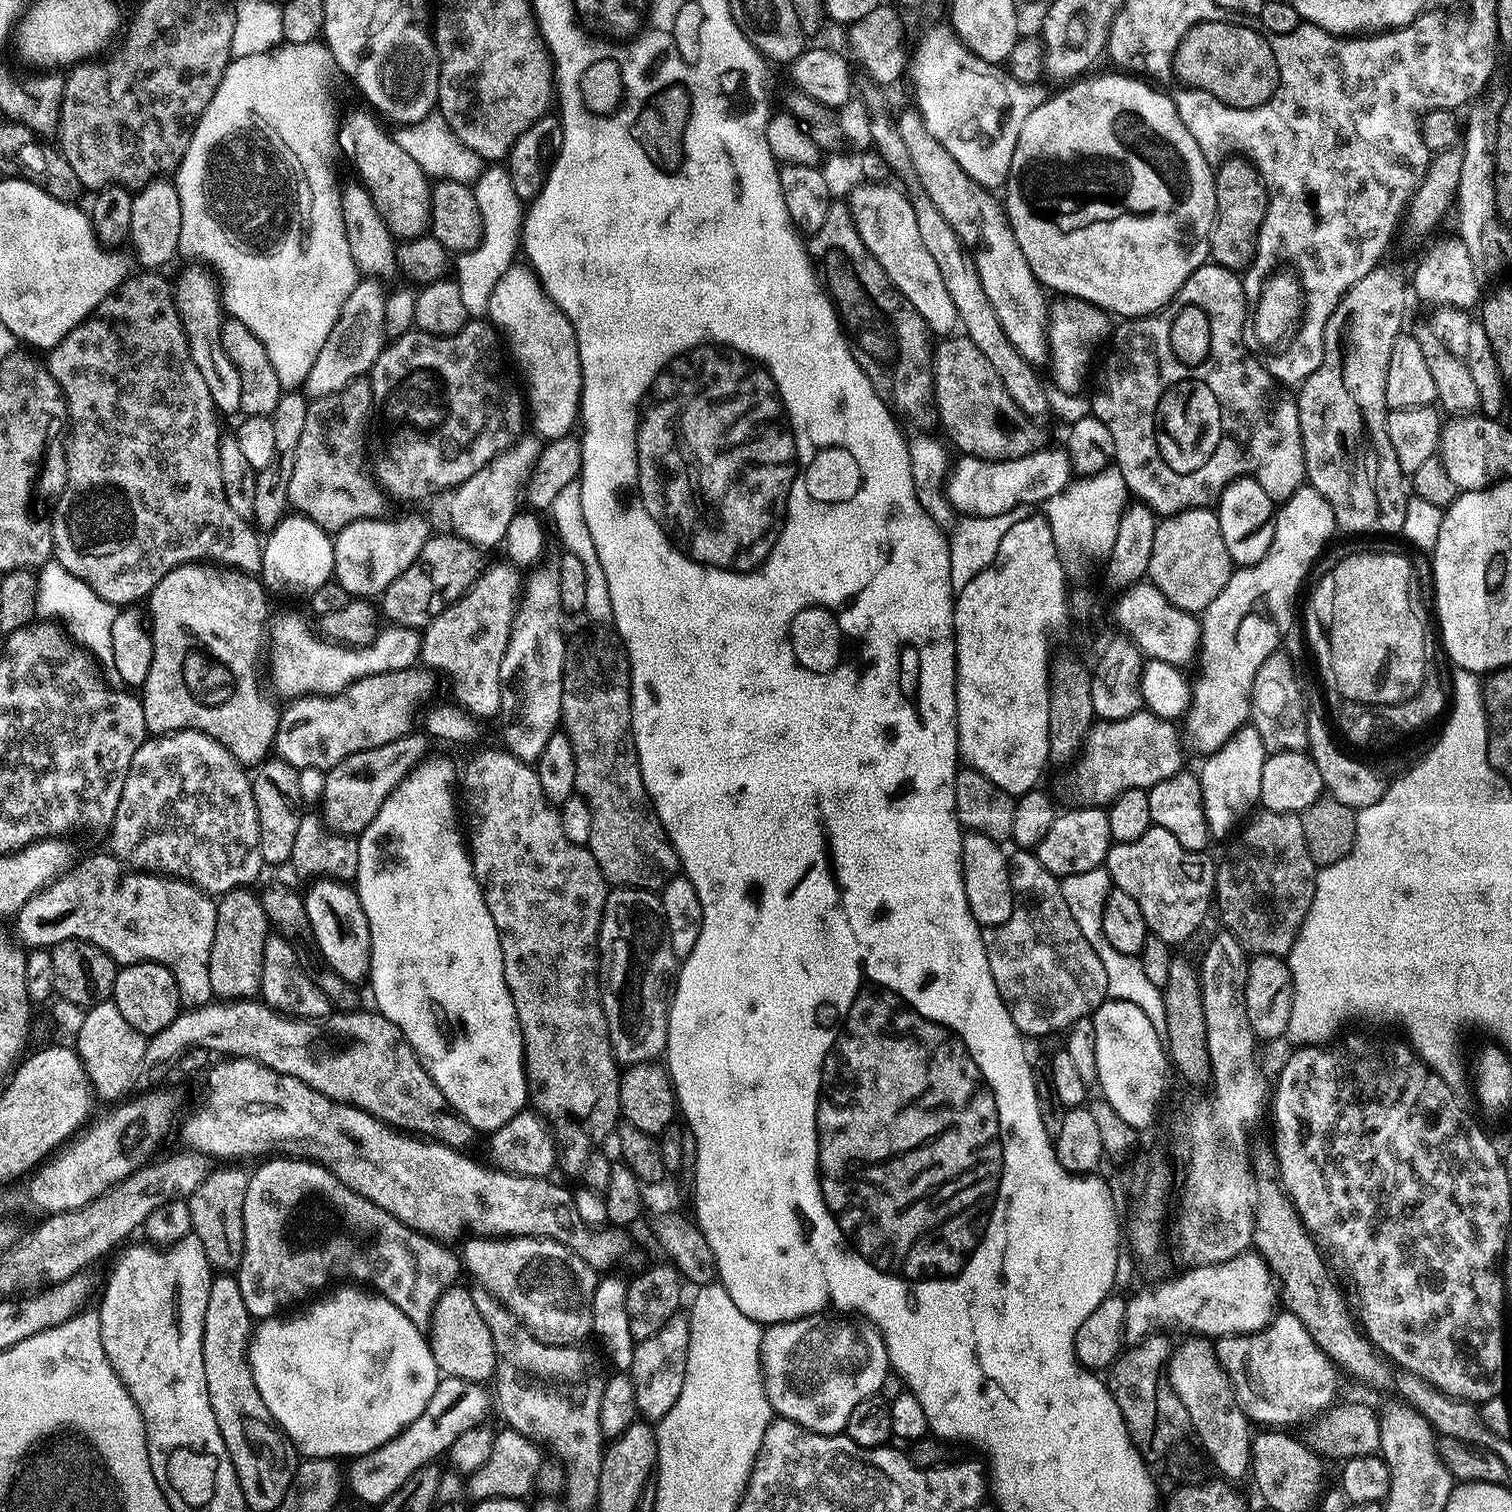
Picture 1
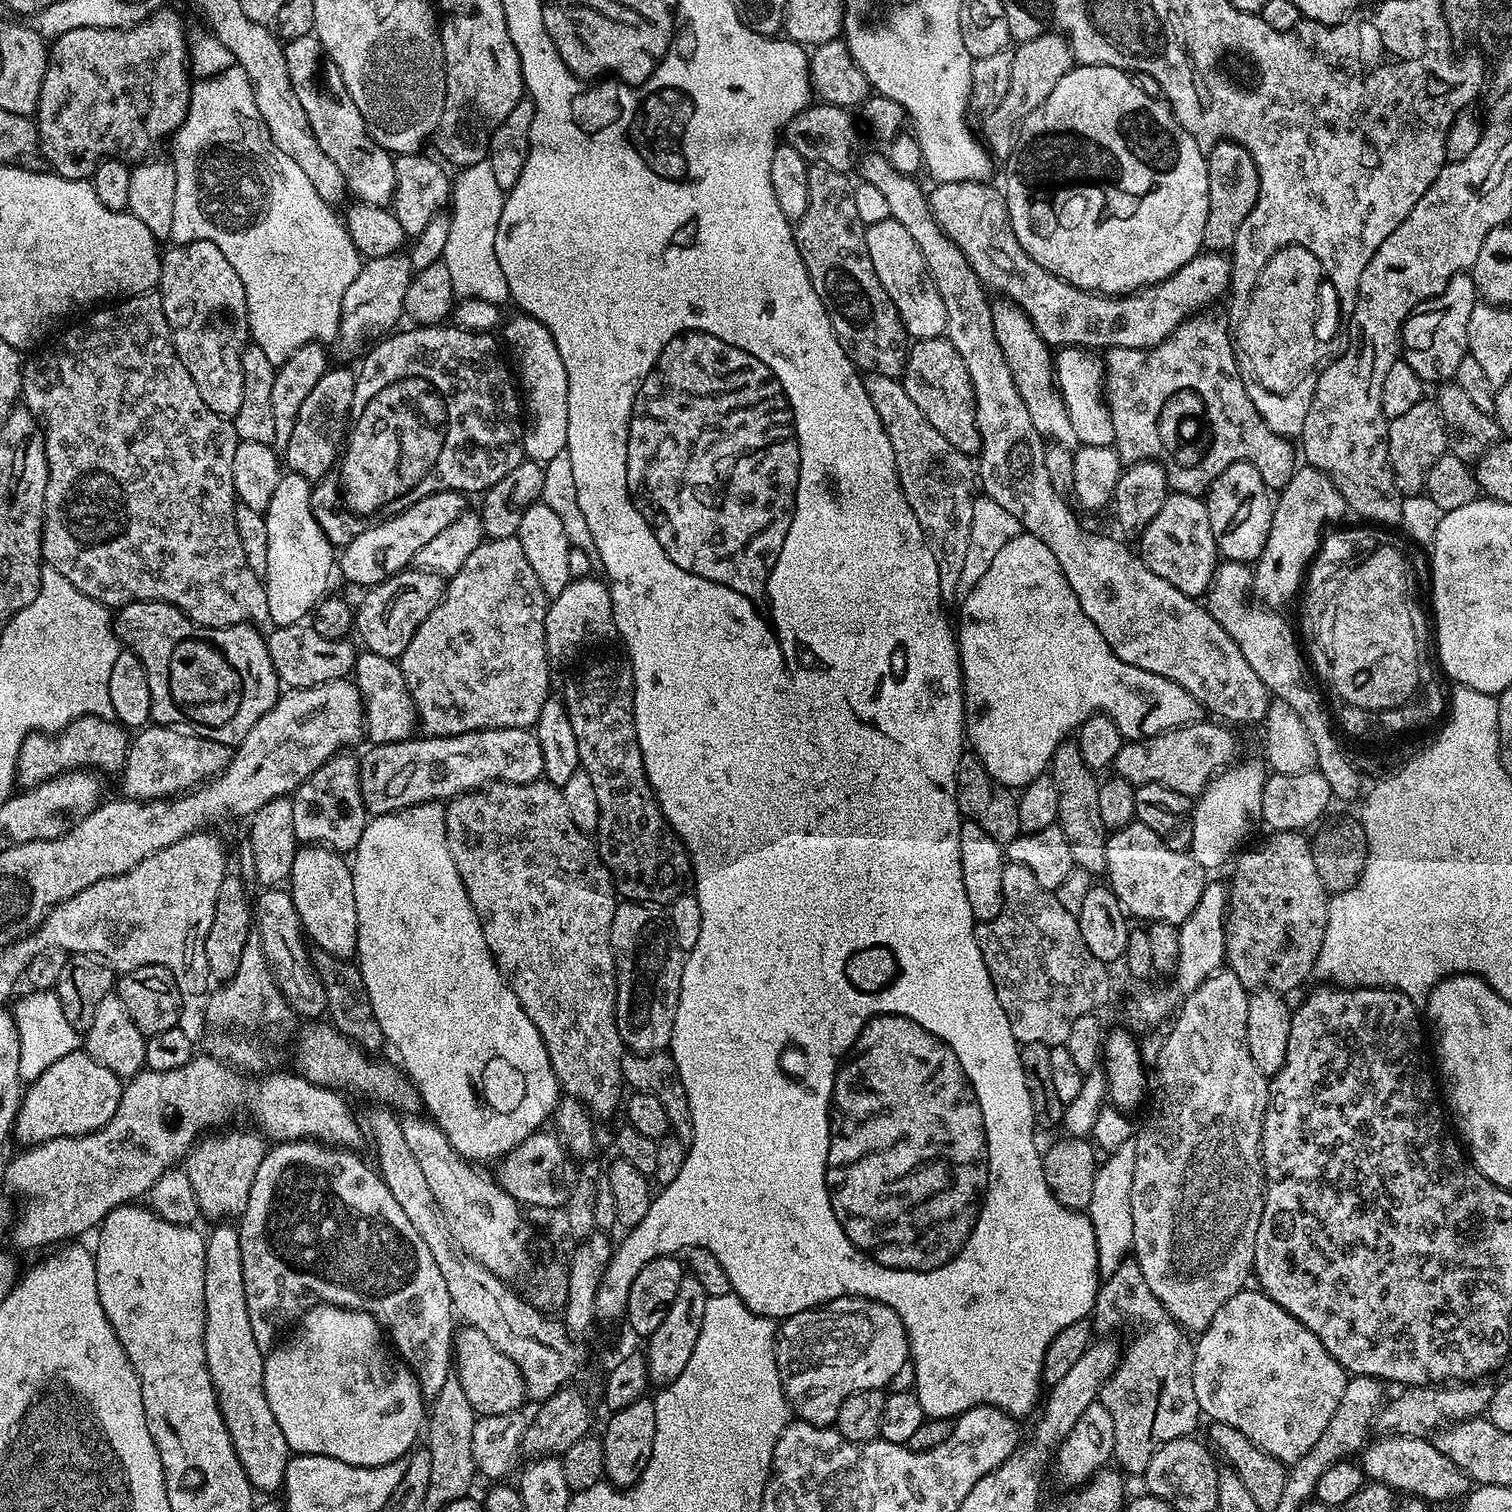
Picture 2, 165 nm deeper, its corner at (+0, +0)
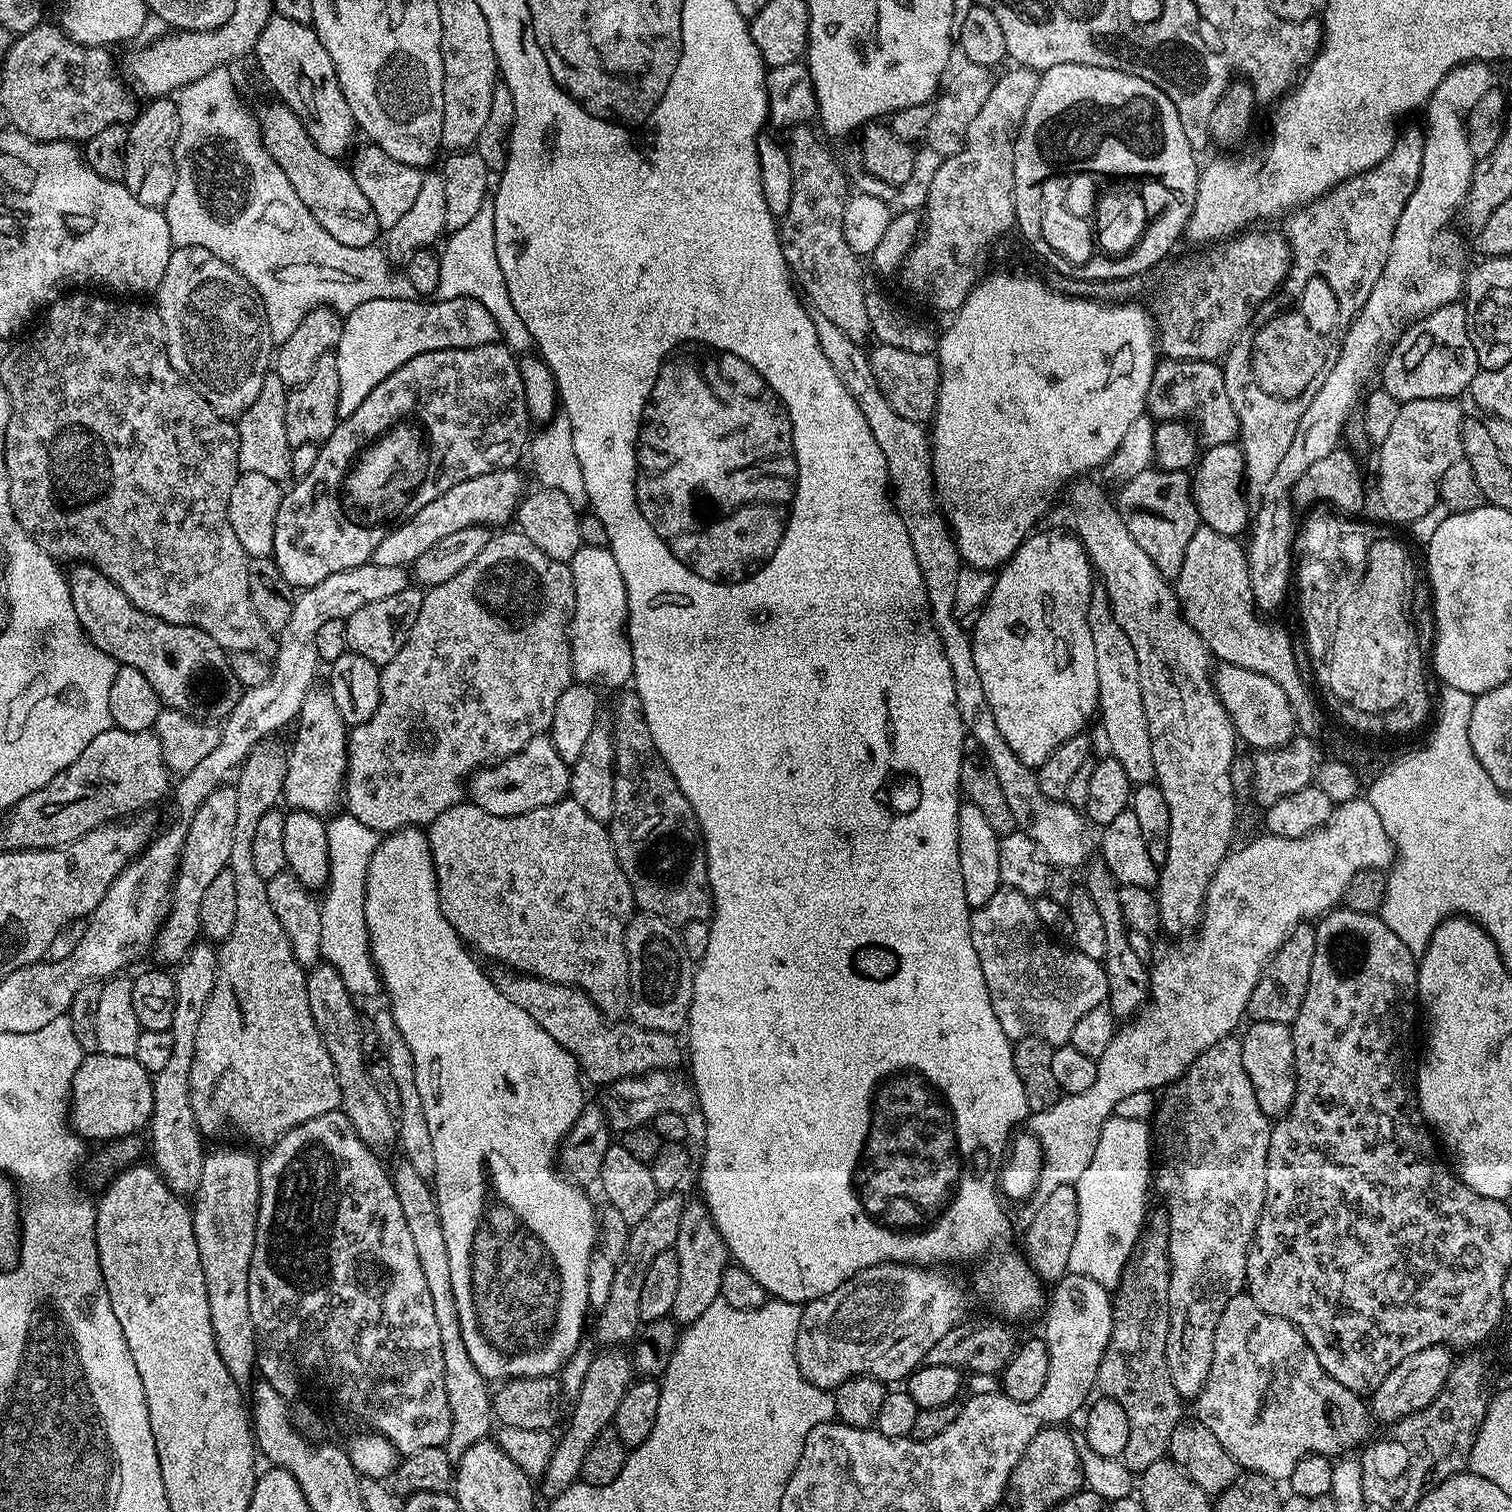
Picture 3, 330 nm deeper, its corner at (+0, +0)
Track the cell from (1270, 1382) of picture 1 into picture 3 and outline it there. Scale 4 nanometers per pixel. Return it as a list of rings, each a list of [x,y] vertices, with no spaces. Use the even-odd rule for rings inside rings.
[[[1241,1294],[1233,1300],[1228,1300],[1218,1318],[1218,1326],[1214,1330],[1214,1358],[1210,1362],[1210,1370],[1202,1390],[1194,1397],[1194,1404],[1196,1404],[1195,1419],[1204,1424],[1206,1430],[1210,1430],[1210,1434],[1214,1434],[1214,1438],[1218,1438],[1218,1442],[1222,1442],[1224,1449],[1236,1459],[1241,1469],[1273,1482],[1287,1481],[1295,1467],[1310,1456],[1340,1458],[1351,1453],[1351,1448],[1357,1447],[1356,1449],[1359,1449],[1369,1439],[1368,1431],[1371,1430],[1373,1424],[1370,1419],[1369,1405],[1356,1393],[1346,1390],[1346,1386],[1342,1386],[1342,1382],[1330,1378],[1330,1374],[1326,1374],[1326,1370],[1322,1370],[1322,1362],[1318,1362],[1314,1350],[1310,1350],[1310,1346],[1302,1338],[1300,1331],[1287,1318],[1278,1318],[1274,1314],[1266,1314],[1247,1294]]]

